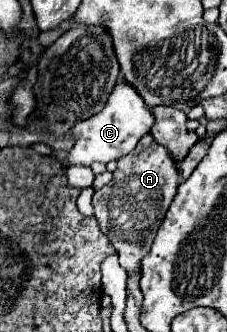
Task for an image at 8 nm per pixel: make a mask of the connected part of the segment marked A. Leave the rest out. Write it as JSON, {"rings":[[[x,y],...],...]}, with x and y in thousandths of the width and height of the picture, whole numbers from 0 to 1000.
{"rings":[[[639,407],[604,431],[595,455],[533,473],[515,491],[524,497],[498,521],[489,551],[419,575],[410,623],[445,696],[489,720],[524,768],[533,804],[586,822],[621,810],[621,780],[648,768],[683,702],[718,672],[718,654],[780,581],[797,533],[762,479],[736,467],[736,449],[718,449],[674,419],[674,407]]]}

